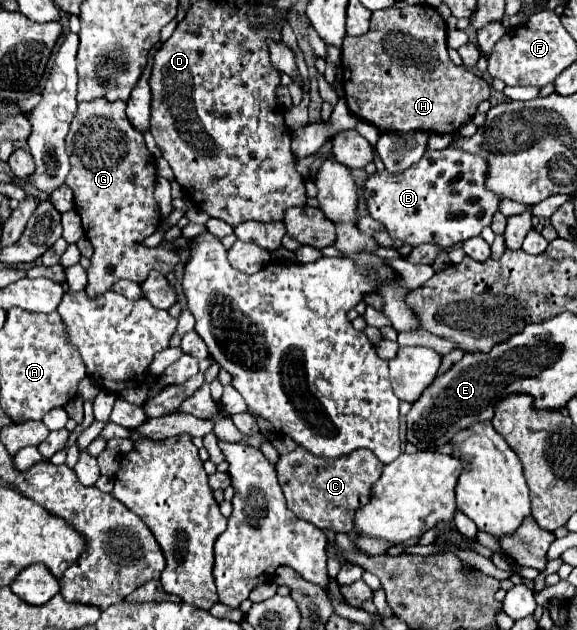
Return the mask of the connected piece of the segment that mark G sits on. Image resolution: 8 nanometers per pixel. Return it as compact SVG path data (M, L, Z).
M126 100L80 102L66 136L66 152L72 170L66 186L74 192L76 212L82 218L86 238L94 246L88 268L88 296L98 296L120 278L144 282L150 270L168 274L178 262L178 254L162 246L144 248L140 242L160 226L160 210L154 200L156 162L148 152L142 134L132 128L126 116Z

